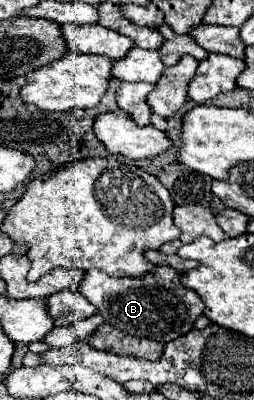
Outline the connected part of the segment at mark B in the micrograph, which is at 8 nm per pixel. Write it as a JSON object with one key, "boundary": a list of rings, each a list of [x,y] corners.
{"boundary":[[[156,265],[142,277],[110,277],[100,269],[88,269],[74,289],[78,289],[96,307],[96,313],[112,327],[158,343],[168,343],[178,335],[188,333],[196,317],[204,313],[202,299],[192,291],[186,291],[180,283],[180,273],[166,265]]]}

